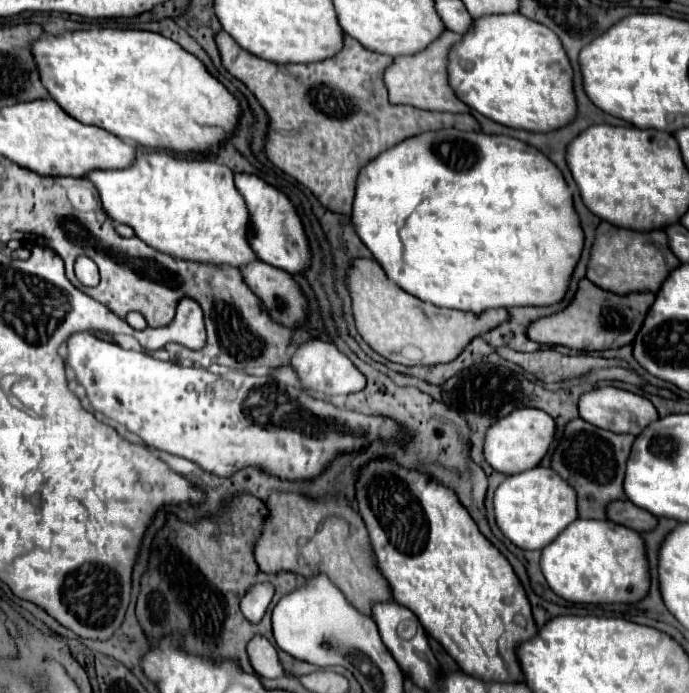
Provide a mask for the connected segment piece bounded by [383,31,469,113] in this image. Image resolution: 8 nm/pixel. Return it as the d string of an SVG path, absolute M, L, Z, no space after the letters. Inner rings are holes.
M443 31L435 41L427 45L427 49L421 49L413 55L401 55L395 57L395 61L385 69L383 81L389 91L391 103L401 105L413 105L417 109L429 109L429 111L449 111L449 113L467 113L469 107L461 103L455 93L449 89L447 73L445 73L445 57L449 53L449 45L453 41L459 41L461 35L453 31ZM441 67L443 67L443 83L441 83Z

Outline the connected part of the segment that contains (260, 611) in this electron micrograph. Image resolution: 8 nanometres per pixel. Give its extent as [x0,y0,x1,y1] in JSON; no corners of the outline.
[240,583,273,623]

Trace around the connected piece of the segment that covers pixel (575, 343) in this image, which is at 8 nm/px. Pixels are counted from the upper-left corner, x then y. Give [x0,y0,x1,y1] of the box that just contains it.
[527,279,655,351]

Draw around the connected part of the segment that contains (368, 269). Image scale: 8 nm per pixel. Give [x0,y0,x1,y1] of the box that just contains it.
[347,259,509,365]

